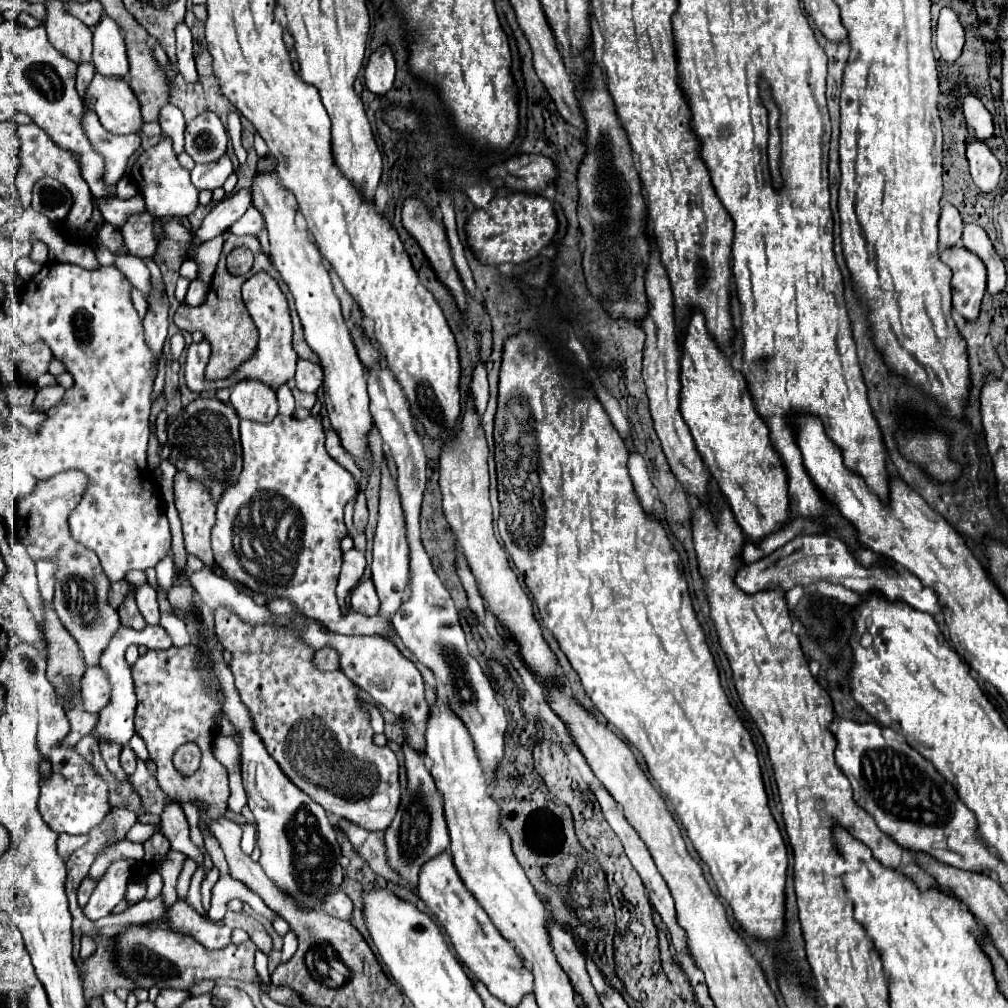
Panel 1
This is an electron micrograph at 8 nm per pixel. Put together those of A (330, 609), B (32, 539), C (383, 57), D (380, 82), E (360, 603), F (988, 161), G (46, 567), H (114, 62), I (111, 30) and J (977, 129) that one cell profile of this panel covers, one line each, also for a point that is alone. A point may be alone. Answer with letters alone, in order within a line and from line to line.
A
B
C D
E
F
G
H I
J

